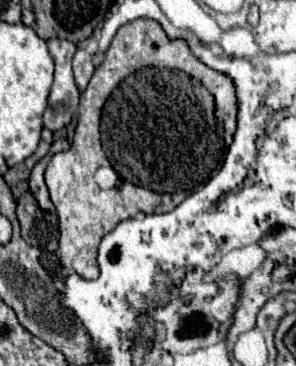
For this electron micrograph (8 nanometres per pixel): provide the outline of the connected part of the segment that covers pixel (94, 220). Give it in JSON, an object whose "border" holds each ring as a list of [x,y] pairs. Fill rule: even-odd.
{"border":[[[139,18],[119,28],[103,62],[81,94],[79,124],[71,148],[55,154],[45,170],[45,184],[59,214],[59,252],[63,266],[73,268],[87,280],[97,278],[97,250],[105,234],[137,212],[157,212],[155,192],[193,192],[217,172],[225,154],[225,144],[217,134],[213,96],[201,84],[215,96],[215,116],[223,120],[229,144],[237,128],[239,108],[235,82],[227,74],[195,58],[183,38],[171,40],[155,20]],[[105,154],[117,174],[129,182],[119,180],[111,190],[101,190],[97,186],[93,176],[99,166],[107,166]]]}

